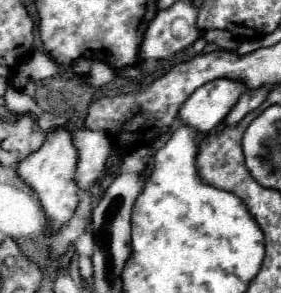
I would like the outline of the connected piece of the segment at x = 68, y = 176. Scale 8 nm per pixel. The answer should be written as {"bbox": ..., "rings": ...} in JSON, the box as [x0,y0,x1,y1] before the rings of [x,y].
{"bbox":[19,126,79,230],"rings":[[[67,126],[51,130],[45,144],[19,164],[19,176],[37,192],[41,206],[49,218],[51,230],[59,230],[73,216],[79,204],[79,194],[77,194],[79,186],[75,180],[77,164],[79,164],[79,152],[73,142],[73,130],[69,130]]]}

